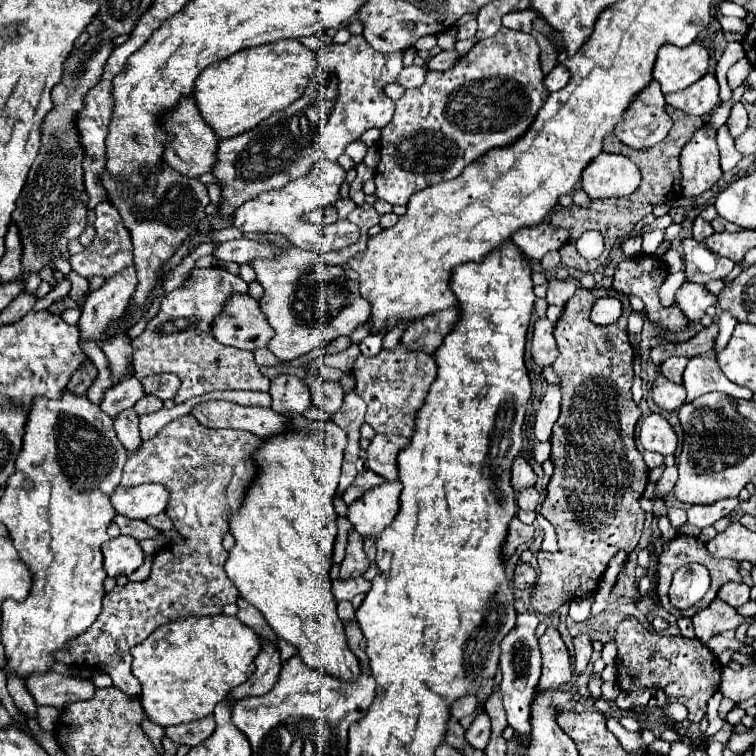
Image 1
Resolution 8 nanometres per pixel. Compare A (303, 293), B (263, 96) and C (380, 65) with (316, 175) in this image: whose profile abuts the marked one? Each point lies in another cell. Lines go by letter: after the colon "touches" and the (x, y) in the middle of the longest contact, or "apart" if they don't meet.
A: touches (303, 249)
B: apart
C: touches (284, 185)

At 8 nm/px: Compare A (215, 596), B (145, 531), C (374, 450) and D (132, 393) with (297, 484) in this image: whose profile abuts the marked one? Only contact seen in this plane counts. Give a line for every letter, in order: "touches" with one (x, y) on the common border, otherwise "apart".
A: touches (250, 483)
B: apart
C: apart
D: apart

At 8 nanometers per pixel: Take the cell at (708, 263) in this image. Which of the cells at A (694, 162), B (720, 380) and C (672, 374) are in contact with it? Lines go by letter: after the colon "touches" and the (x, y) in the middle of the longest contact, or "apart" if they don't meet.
A: apart
B: apart
C: apart

